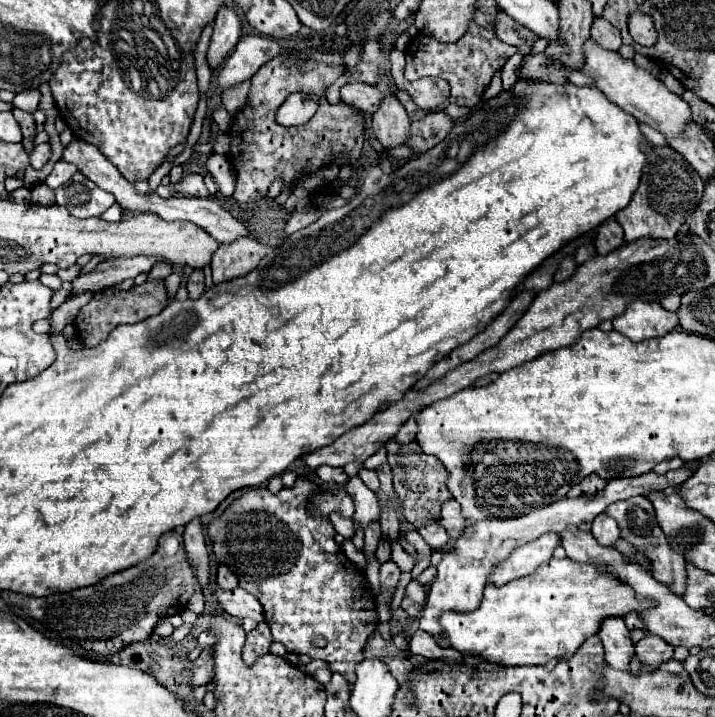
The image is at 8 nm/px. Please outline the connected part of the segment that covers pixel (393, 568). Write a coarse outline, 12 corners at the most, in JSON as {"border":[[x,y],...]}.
{"border":[[395,562],[381,564],[381,592],[377,600],[385,602],[399,582]]}

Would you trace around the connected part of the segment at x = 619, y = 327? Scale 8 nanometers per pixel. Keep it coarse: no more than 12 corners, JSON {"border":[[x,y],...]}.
{"border":[[631,302],[613,328],[633,342],[675,330],[659,302]]}

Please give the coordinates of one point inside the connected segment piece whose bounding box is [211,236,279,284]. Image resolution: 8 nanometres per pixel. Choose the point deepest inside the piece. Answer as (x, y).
(231, 260)

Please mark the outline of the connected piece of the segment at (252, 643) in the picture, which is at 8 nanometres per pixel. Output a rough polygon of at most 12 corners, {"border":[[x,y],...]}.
{"border":[[265,622],[247,634],[247,648],[267,654],[273,644]]}

